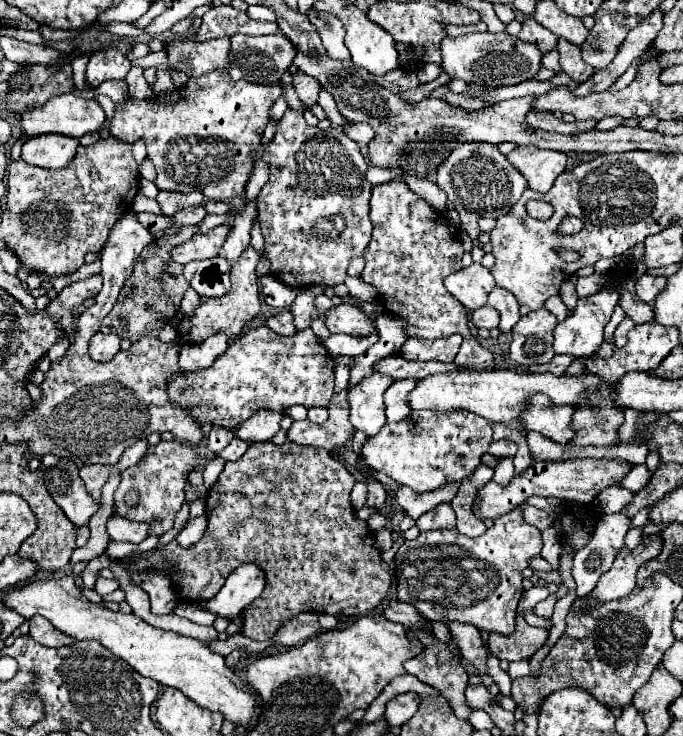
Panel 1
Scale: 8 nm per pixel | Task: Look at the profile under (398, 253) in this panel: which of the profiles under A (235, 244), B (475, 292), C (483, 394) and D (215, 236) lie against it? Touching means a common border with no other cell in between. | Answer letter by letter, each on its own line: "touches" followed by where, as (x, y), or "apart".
A: apart
B: touches (451, 294)
C: touches (479, 370)
D: apart

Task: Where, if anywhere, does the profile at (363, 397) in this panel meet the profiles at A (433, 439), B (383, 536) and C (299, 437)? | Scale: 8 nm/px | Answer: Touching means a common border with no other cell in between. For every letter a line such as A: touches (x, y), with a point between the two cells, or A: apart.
A: touches (378, 431)
B: apart
C: touches (348, 410)

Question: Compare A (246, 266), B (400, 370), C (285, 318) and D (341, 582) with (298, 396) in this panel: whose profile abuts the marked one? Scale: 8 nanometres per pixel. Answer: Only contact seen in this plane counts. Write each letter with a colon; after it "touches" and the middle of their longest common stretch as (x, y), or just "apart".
A: touches (236, 337)
B: apart
C: touches (276, 332)
D: apart

